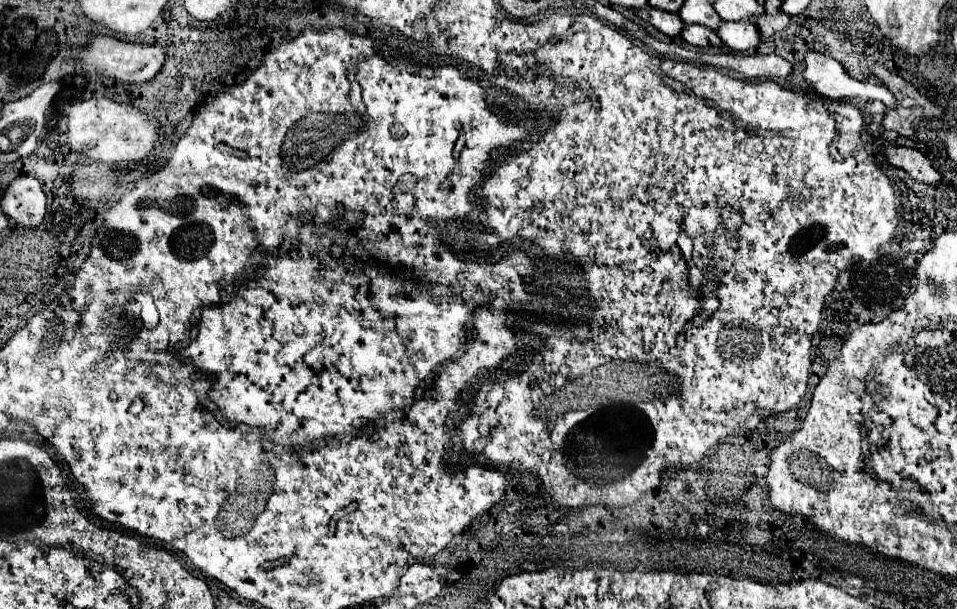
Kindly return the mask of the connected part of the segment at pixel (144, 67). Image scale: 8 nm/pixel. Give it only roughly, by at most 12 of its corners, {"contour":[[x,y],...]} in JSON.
{"contour":[[97,36],[83,72],[149,82],[165,64],[161,46]]}

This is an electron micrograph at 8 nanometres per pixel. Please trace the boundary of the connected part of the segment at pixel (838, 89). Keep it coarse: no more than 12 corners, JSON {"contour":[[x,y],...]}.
{"contour":[[805,52],[803,78],[827,98],[869,98],[895,108],[885,86],[853,80],[837,60]]}

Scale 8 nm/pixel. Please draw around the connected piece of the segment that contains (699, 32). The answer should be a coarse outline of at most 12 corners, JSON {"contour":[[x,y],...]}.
{"contour":[[697,24],[685,26],[679,38],[687,44],[721,46],[713,30]]}

